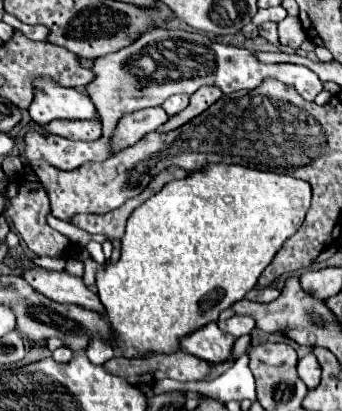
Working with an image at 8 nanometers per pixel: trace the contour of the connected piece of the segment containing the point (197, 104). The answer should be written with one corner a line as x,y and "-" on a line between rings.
200,87
196,93
190,95
190,105
184,111
180,111
178,115
170,117
168,123
164,123
164,127
160,127
158,131
160,133
168,133
168,131
174,131
174,129
182,127
184,123
192,121
196,115
200,115
202,111
206,111
220,97
222,97
222,91
220,89
216,89
216,87

